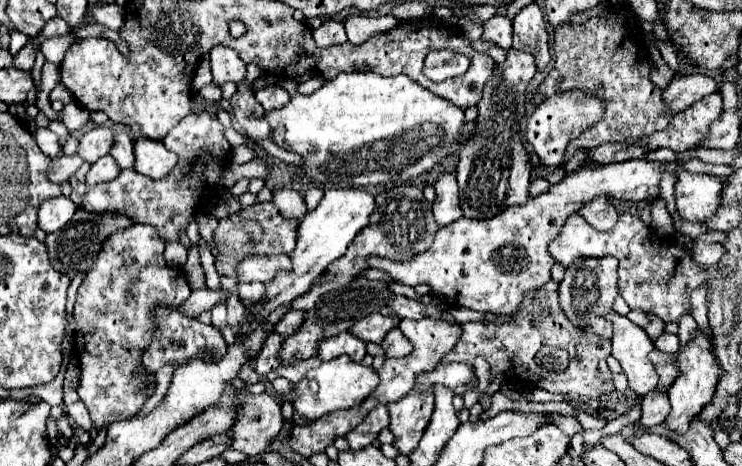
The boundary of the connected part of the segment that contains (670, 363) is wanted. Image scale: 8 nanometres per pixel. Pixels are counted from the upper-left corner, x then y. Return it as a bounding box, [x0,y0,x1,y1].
[650,350,678,392]

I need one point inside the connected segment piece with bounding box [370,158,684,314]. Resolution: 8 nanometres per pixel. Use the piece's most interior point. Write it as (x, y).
(486, 265)

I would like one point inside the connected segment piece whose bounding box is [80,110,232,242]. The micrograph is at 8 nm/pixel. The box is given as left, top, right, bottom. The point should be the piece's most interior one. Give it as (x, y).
(168, 204)

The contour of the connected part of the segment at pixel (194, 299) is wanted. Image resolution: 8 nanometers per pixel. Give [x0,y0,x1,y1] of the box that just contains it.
[180,288,230,318]

